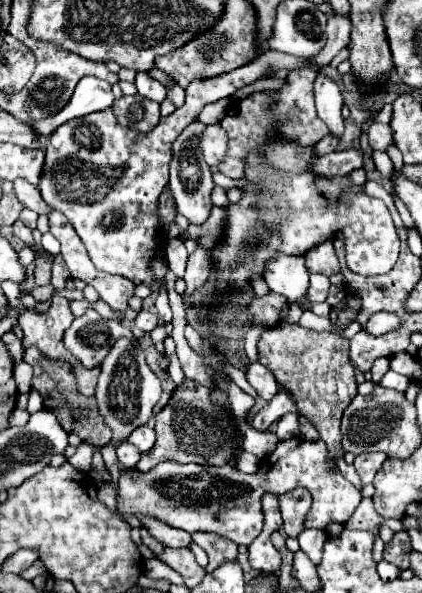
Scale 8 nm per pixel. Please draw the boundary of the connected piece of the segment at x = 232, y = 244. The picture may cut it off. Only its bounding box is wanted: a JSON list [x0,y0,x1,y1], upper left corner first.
[211,142,399,288]

